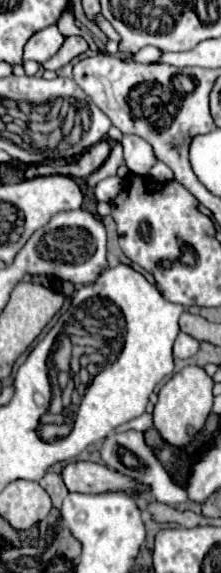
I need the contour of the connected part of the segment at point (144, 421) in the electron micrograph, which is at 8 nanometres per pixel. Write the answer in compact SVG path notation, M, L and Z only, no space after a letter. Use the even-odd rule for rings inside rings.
M143 414L143 416L139 416L139 418L133 418L131 422L127 422L127 424L119 426L117 430L119 430L119 432L125 432L125 430L139 430L139 432L143 432L143 430L151 428L151 424L153 424L153 420L151 420L151 414Z

